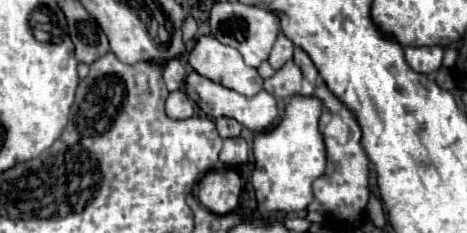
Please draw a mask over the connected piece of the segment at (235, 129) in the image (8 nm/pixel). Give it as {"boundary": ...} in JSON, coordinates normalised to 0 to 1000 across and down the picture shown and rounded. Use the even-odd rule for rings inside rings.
{"boundary":[[[473,502],[460,528],[465,528],[465,562],[469,562],[469,579],[478,597],[486,597],[486,588],[512,588],[512,571],[516,571],[516,536],[503,511]]]}

